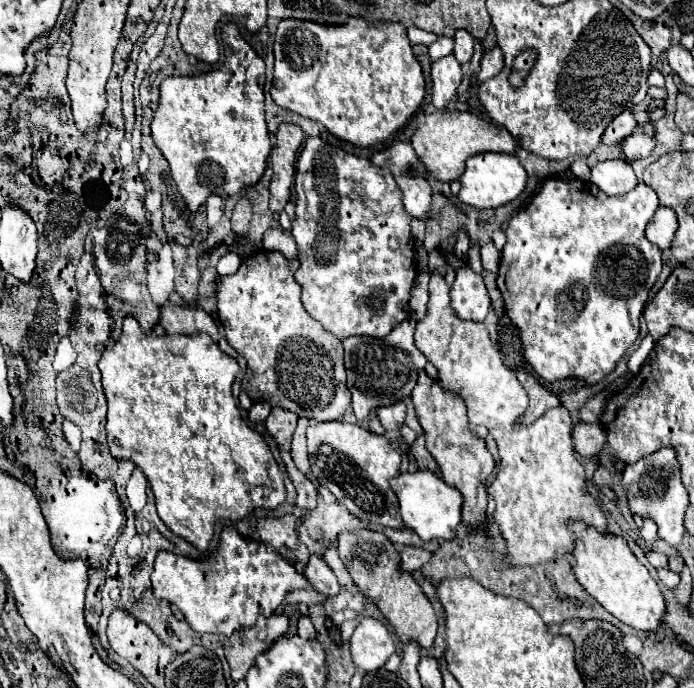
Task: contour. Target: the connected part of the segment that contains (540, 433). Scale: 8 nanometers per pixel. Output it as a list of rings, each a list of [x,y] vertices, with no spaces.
[[[434,270],[430,274],[430,302],[428,302],[428,314],[424,320],[418,322],[414,342],[420,348],[420,352],[426,354],[426,358],[438,368],[440,382],[444,390],[458,392],[468,408],[470,424],[484,424],[488,432],[494,436],[500,452],[500,470],[496,474],[496,480],[486,488],[488,494],[496,500],[494,510],[494,522],[500,528],[500,534],[506,542],[506,564],[510,566],[534,566],[542,562],[556,560],[556,554],[562,550],[572,550],[572,544],[576,540],[574,532],[568,528],[568,520],[580,520],[586,526],[596,528],[598,532],[608,532],[608,520],[604,510],[598,506],[598,500],[588,492],[588,482],[584,468],[572,454],[572,416],[564,404],[546,410],[544,416],[540,416],[532,426],[520,426],[516,428],[516,418],[528,408],[528,394],[524,386],[518,382],[516,372],[508,368],[502,362],[502,356],[496,348],[492,348],[488,328],[484,322],[474,320],[462,320],[456,316],[454,308],[450,306],[450,288],[444,280],[444,276]]]

